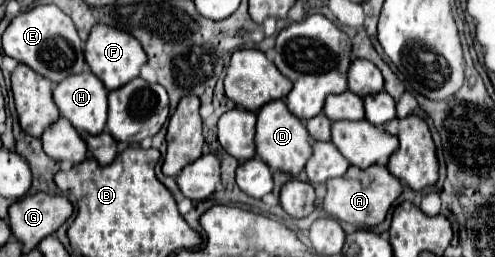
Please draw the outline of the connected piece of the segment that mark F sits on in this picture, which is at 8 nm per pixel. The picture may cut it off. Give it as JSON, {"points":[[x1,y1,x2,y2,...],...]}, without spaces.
{"points":[[94,25,92,27,92,33,86,41,84,55,86,55,86,63,90,65,90,71,94,75,98,75,98,79,104,83,104,87,108,91,122,87,130,79,136,79,140,75,140,67,148,61,146,51,138,43,138,39,134,39,132,35,128,35,124,31,112,29,108,25]]}

